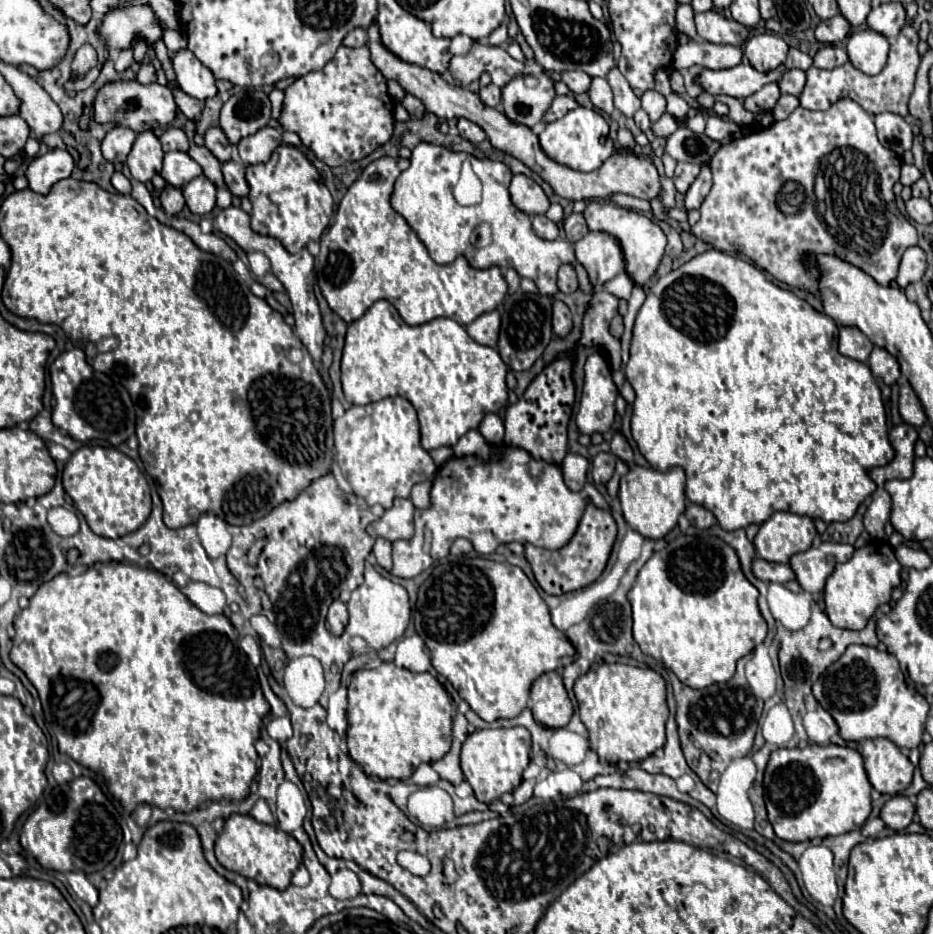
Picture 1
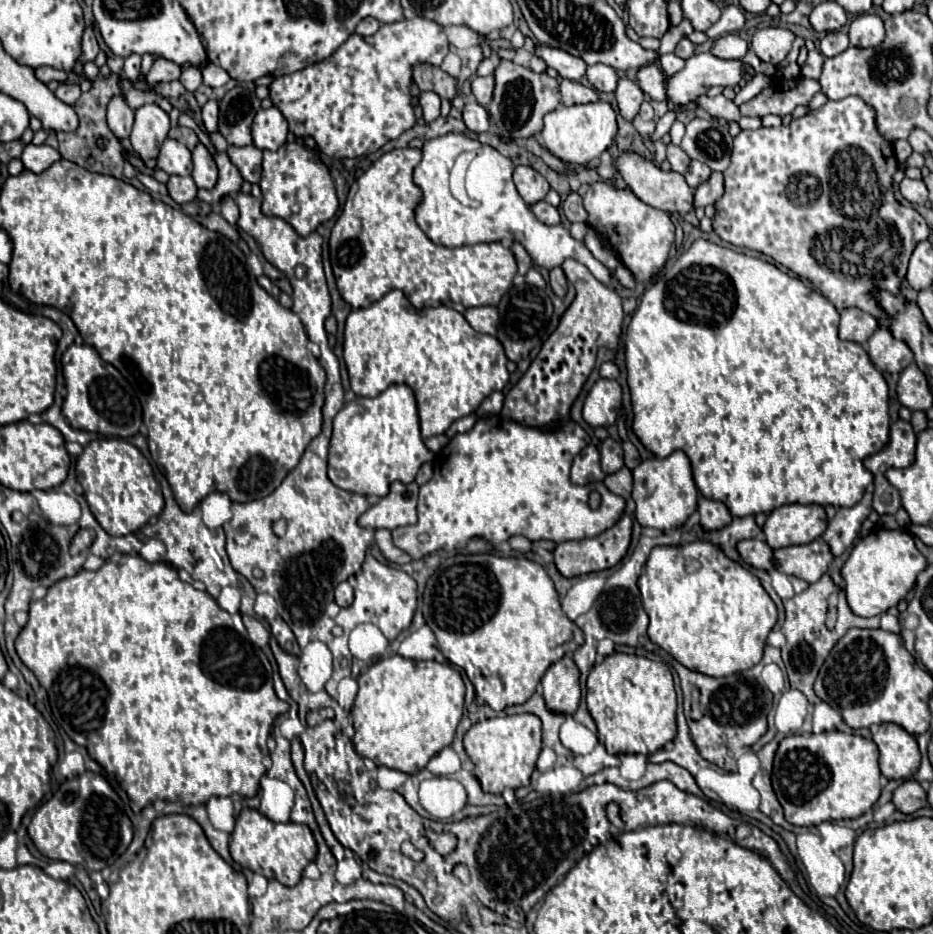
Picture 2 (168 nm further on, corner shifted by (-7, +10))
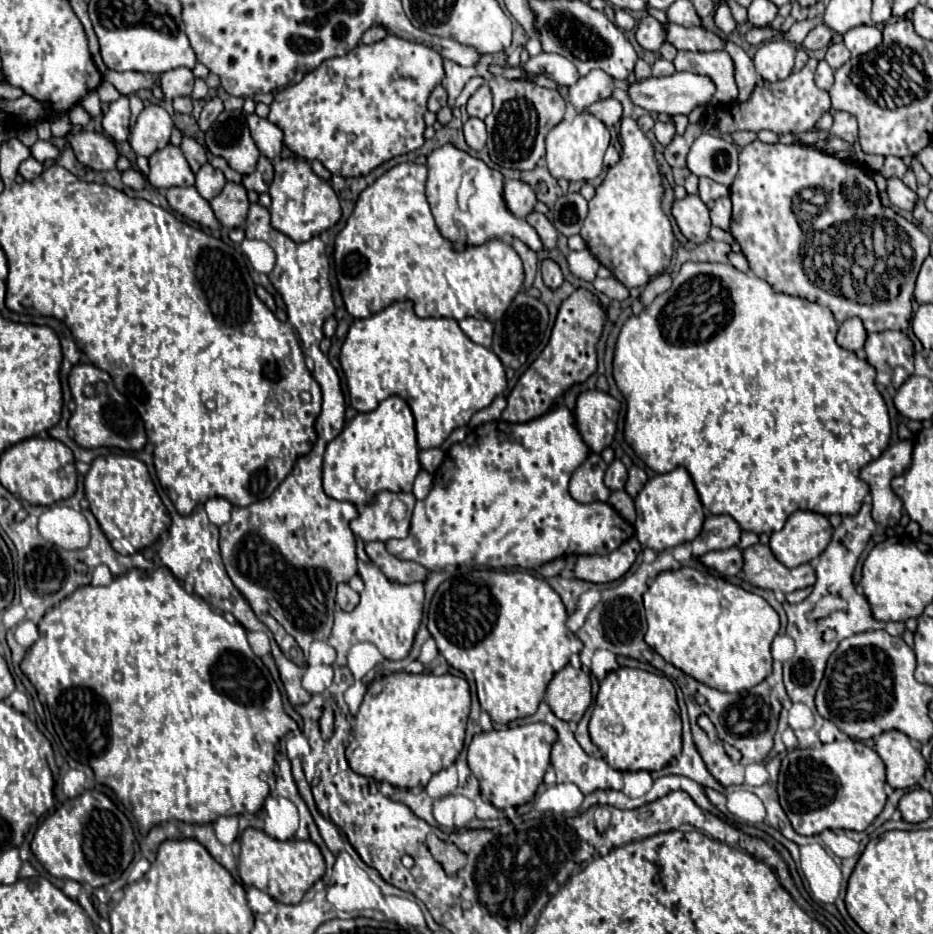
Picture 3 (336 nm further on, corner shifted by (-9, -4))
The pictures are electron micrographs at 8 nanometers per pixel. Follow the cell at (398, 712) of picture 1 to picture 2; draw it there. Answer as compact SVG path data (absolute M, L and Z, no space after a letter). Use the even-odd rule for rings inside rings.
M392 654L374 662L366 672L362 672L358 684L360 690L352 706L352 716L354 716L352 742L354 742L354 750L362 758L370 758L376 766L388 766L406 774L414 774L422 770L434 754L438 754L442 748L452 744L456 726L462 718L466 688L460 672L450 664L440 664L434 660L418 662Z

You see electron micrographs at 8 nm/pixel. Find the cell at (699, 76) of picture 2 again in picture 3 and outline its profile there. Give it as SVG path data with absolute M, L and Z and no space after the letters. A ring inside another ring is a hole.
M676 72L672 76L664 76L664 78L650 78L644 82L634 82L628 88L630 98L634 100L634 104L642 106L648 112L666 112L666 114L684 114L688 116L696 106L708 106L712 96L716 92L716 84L712 84L710 76L702 76L702 74L692 74L692 72Z

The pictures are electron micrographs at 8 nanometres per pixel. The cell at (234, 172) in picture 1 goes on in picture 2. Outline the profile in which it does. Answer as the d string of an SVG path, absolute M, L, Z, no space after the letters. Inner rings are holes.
M228 146L228 156L232 160L232 164L240 170L242 178L248 182L260 182L260 174L262 174L262 150L258 150L256 146Z

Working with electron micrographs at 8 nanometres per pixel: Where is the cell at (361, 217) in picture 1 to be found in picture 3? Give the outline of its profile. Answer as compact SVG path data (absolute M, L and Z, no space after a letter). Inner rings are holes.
M406 162L390 168L372 186L362 190L354 212L350 214L346 226L336 236L334 266L344 298L344 306L350 316L368 318L392 302L410 300L414 312L420 318L454 318L464 320L468 316L496 322L504 316L506 308L512 304L524 282L522 260L512 246L502 240L490 240L476 248L466 248L464 252L452 250L450 242L438 232L428 200L424 196L426 166Z

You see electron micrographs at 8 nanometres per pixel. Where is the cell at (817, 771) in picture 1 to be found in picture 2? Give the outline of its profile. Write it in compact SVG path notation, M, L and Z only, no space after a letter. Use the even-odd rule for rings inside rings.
M838 730L786 736L774 758L772 786L794 826L818 826L826 820L860 818L880 798L878 746L872 738Z

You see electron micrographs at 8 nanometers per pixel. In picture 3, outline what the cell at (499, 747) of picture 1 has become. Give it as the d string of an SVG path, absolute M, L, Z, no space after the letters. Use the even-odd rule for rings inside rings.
M544 722L476 734L468 746L468 766L480 782L482 800L500 810L530 802L550 764L550 748L554 740L554 728Z

